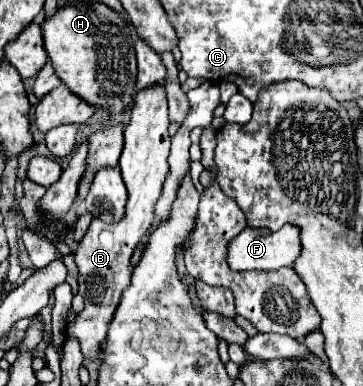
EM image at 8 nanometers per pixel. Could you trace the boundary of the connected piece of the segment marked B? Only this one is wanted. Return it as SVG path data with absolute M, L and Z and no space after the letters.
M153 86L153 90L137 92L133 110L131 110L131 120L125 126L125 148L119 158L123 182L129 192L125 214L119 222L109 226L101 222L99 218L93 218L73 254L77 270L79 270L79 278L77 278L79 296L85 300L85 308L75 316L73 322L65 326L65 336L79 340L81 352L87 360L103 360L103 342L107 338L109 322L113 320L121 294L129 286L129 280L131 280L131 268L129 268L131 254L155 220L155 214L153 214L155 202L161 196L161 188L169 172L167 128L169 128L169 118L167 118L165 88Z

